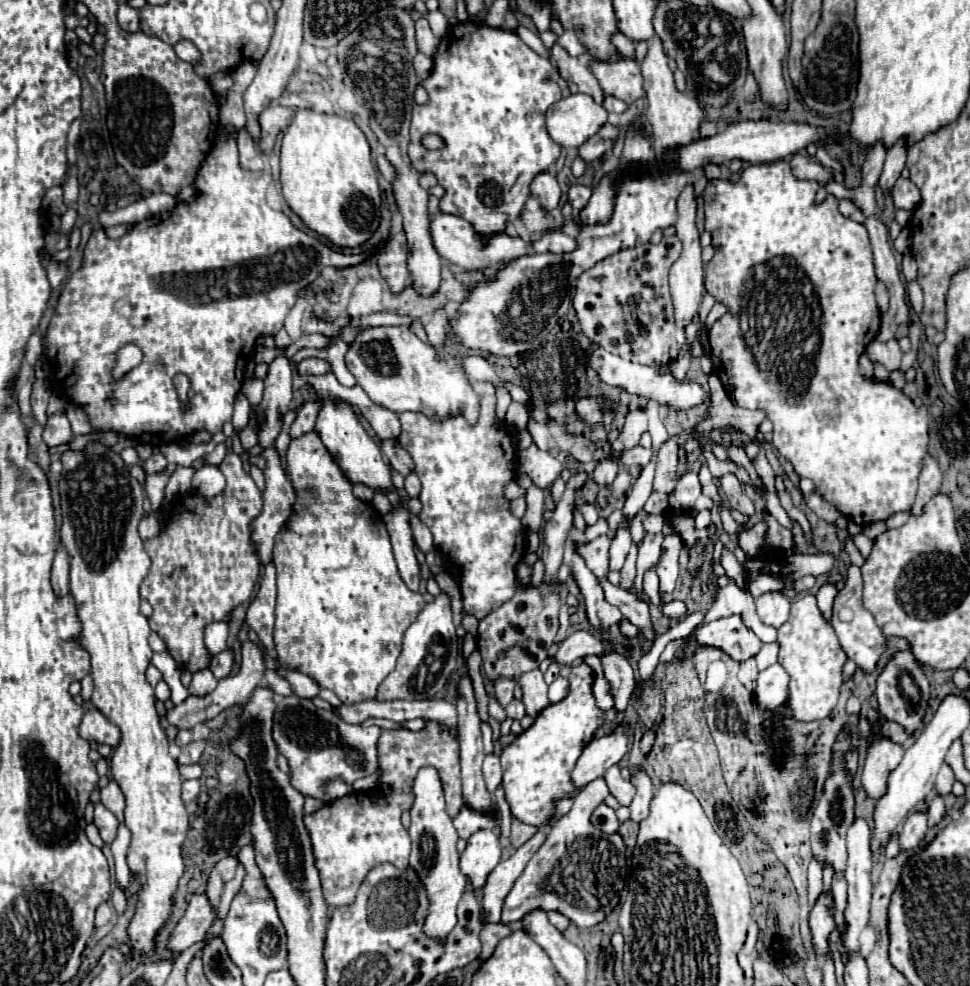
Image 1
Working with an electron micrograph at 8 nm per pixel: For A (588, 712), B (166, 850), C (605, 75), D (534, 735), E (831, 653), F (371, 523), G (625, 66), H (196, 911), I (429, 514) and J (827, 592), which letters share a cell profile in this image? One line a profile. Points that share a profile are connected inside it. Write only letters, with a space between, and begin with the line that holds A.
A D
B
C G
E
F
H
I
J

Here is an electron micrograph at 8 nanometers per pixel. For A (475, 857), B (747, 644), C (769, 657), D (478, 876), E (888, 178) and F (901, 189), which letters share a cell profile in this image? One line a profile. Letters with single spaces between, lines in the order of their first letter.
A D
B
C
E
F

